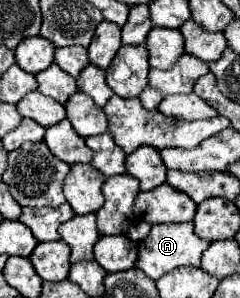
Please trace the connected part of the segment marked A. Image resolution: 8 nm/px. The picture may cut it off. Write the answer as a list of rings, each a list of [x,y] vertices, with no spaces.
[[[169,223],[169,225],[153,225],[147,239],[143,239],[139,243],[139,259],[135,261],[135,267],[141,269],[147,277],[151,279],[159,279],[165,273],[177,269],[177,267],[199,267],[201,265],[201,255],[203,251],[209,247],[207,239],[199,239],[199,235],[195,235],[195,227],[193,223]]]

